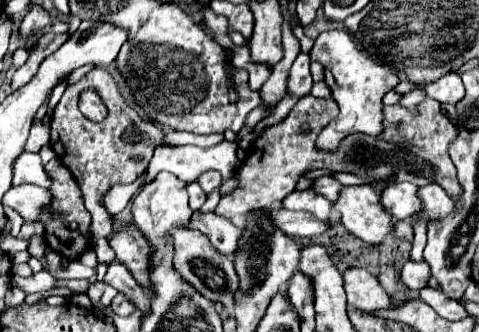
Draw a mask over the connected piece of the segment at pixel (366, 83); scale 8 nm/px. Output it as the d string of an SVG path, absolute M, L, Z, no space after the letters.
M348 30L322 32L316 38L316 44L310 52L310 58L320 62L326 68L324 80L332 90L332 98L340 106L338 118L334 122L330 122L320 132L320 136L316 140L316 148L322 150L322 152L336 152L340 142L354 132L362 132L362 134L370 134L370 136L380 134L384 130L382 98L384 98L386 92L394 90L400 84L396 70L390 64L378 60L368 50L364 50Z

